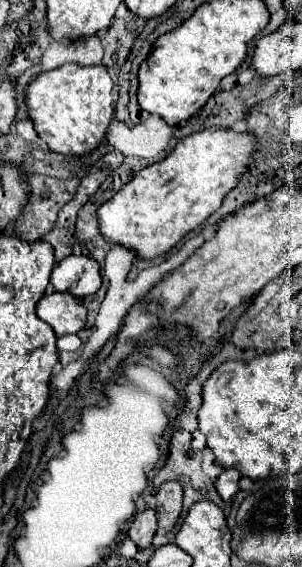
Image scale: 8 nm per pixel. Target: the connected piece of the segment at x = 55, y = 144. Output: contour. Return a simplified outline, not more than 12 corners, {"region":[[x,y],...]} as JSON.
{"region":[[65,64],[25,86],[51,152],[93,152],[113,120],[105,66]]}

